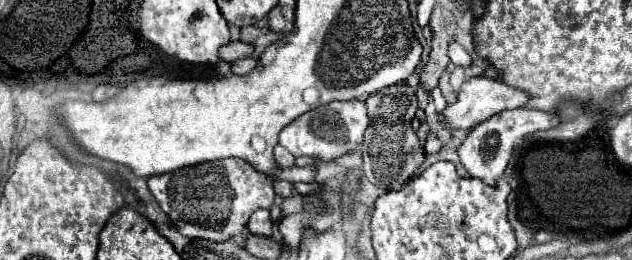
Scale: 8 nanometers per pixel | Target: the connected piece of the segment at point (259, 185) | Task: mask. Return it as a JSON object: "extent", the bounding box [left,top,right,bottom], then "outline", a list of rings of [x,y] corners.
{"extent":[148,159,276,243],"outline":[[[244,159],[206,161],[172,173],[152,175],[148,187],[162,211],[176,223],[176,229],[184,237],[198,237],[214,243],[240,235],[246,229],[250,215],[256,209],[270,209],[276,197],[272,193],[272,179],[258,173]]]}

